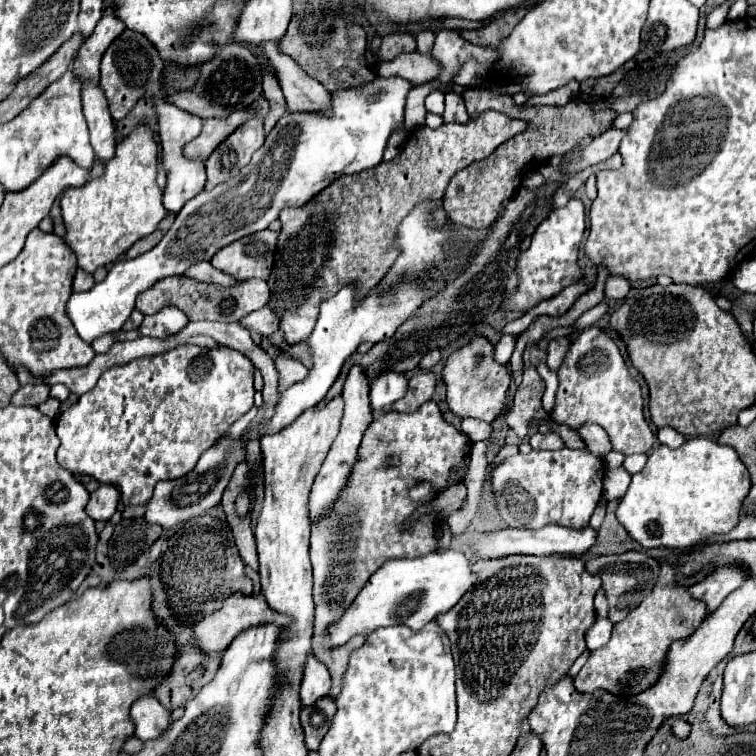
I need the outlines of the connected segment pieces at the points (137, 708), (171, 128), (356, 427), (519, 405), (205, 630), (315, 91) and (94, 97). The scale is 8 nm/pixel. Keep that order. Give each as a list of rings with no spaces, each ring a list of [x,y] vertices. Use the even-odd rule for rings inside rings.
[[[154,696],[136,700],[130,714],[136,724],[136,738],[140,738],[142,742],[160,738],[172,726],[170,710],[164,708]]]
[[[162,88],[160,92],[156,92],[152,96],[154,108],[156,108],[156,116],[158,116],[158,134],[160,134],[160,144],[162,144],[162,164],[166,170],[166,188],[164,188],[164,208],[168,212],[178,212],[190,198],[194,198],[198,192],[202,192],[204,182],[206,182],[206,168],[204,168],[204,160],[190,160],[184,156],[184,146],[194,140],[200,130],[202,130],[202,118],[192,116],[184,110],[180,110],[178,106],[168,102],[166,96],[166,88]]]
[[[356,364],[350,368],[348,372],[348,378],[346,378],[346,384],[344,384],[344,416],[342,416],[342,426],[340,426],[340,432],[314,480],[314,486],[312,486],[312,492],[310,492],[310,520],[318,520],[322,518],[330,506],[334,504],[334,500],[338,498],[340,490],[346,486],[346,480],[350,476],[350,468],[356,464],[358,460],[358,448],[360,448],[360,442],[362,442],[362,436],[366,432],[366,428],[370,426],[370,422],[374,420],[372,418],[372,408],[370,408],[370,382],[366,378],[366,374],[362,372],[362,368]]]
[[[524,366],[522,370],[522,384],[516,390],[514,404],[506,414],[506,424],[516,432],[518,438],[528,436],[528,426],[532,420],[550,420],[550,414],[542,410],[542,392],[544,384],[540,382],[534,366]]]
[[[236,592],[236,594],[230,594],[224,600],[224,604],[222,604],[220,610],[204,616],[196,624],[194,636],[196,636],[196,642],[198,642],[200,650],[206,656],[216,656],[216,654],[222,654],[230,646],[230,642],[234,640],[234,636],[238,636],[238,632],[242,632],[242,630],[246,630],[246,628],[250,628],[254,624],[262,624],[262,622],[276,622],[276,624],[288,626],[292,622],[292,618],[286,616],[286,614],[280,614],[280,612],[272,610],[262,594],[258,594],[258,596],[244,596],[244,594]]]
[[[278,42],[264,44],[264,54],[278,74],[278,82],[290,112],[324,114],[330,108],[330,92],[326,92],[318,80],[306,76],[306,72],[302,72],[290,56],[278,52]]]
[[[90,82],[82,88],[82,104],[90,130],[90,144],[96,156],[108,162],[110,156],[114,156],[116,152],[116,132],[114,132],[114,120],[108,110],[108,102],[98,84]]]

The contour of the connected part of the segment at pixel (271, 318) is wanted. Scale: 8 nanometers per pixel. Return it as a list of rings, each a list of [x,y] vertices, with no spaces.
[[[264,306],[258,312],[246,316],[246,320],[240,320],[240,324],[248,330],[256,330],[262,336],[272,336],[280,328],[280,318],[272,312],[270,306]]]

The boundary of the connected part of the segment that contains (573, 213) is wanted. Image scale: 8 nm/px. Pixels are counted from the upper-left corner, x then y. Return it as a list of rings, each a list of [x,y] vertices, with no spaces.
[[[570,198],[570,202],[562,208],[556,208],[550,212],[548,218],[544,218],[534,236],[532,246],[520,256],[518,260],[518,272],[520,272],[520,286],[516,294],[502,304],[502,310],[530,310],[542,300],[550,300],[556,294],[560,294],[566,286],[580,280],[580,266],[578,266],[578,250],[586,228],[586,216],[584,216],[584,204],[578,198]]]

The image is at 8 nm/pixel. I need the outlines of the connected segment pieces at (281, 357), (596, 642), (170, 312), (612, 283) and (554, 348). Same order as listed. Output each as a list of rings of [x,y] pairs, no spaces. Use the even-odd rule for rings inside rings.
[[[280,352],[274,360],[276,364],[276,370],[278,370],[278,376],[280,376],[280,382],[278,382],[278,390],[284,392],[286,388],[290,388],[292,384],[296,382],[302,382],[306,378],[306,366],[298,360],[298,358],[292,358],[290,354],[286,352]]]
[[[596,618],[590,634],[586,634],[588,650],[596,650],[604,646],[610,640],[610,634],[612,634],[612,622],[608,618]]]
[[[166,306],[162,312],[154,316],[146,316],[144,322],[140,324],[138,332],[140,336],[150,336],[150,338],[168,338],[176,332],[180,332],[188,324],[187,316],[175,306]]]
[[[610,276],[606,280],[606,286],[604,286],[604,294],[612,300],[622,300],[626,298],[630,292],[630,284],[628,280],[624,280],[622,276]]]
[[[564,338],[550,340],[550,344],[548,344],[548,368],[550,370],[556,372],[560,368],[566,350],[568,350],[568,342],[564,342]]]

